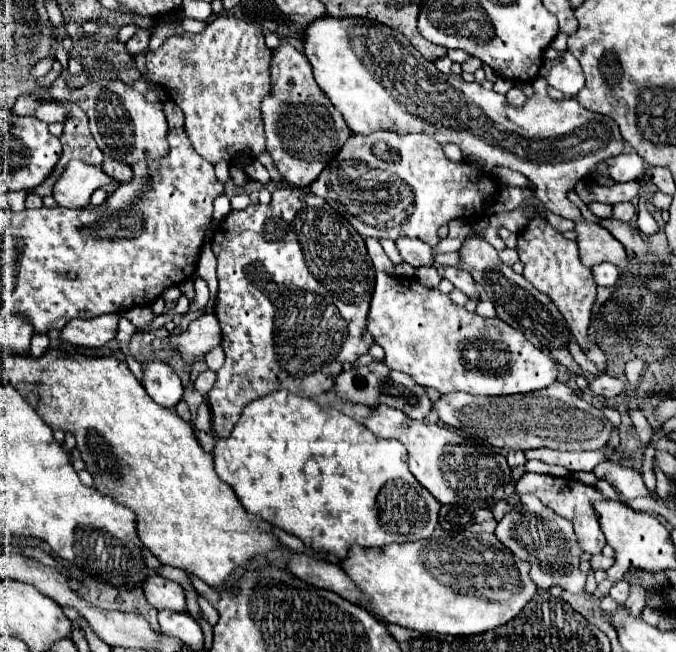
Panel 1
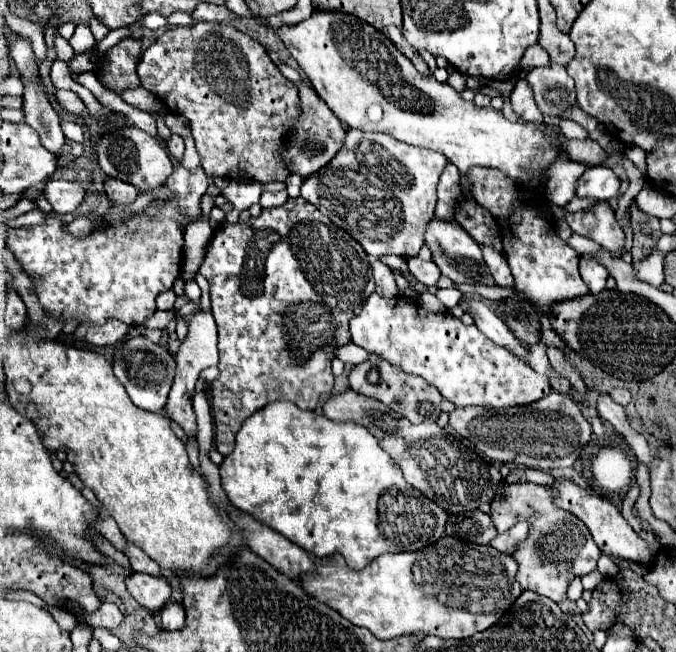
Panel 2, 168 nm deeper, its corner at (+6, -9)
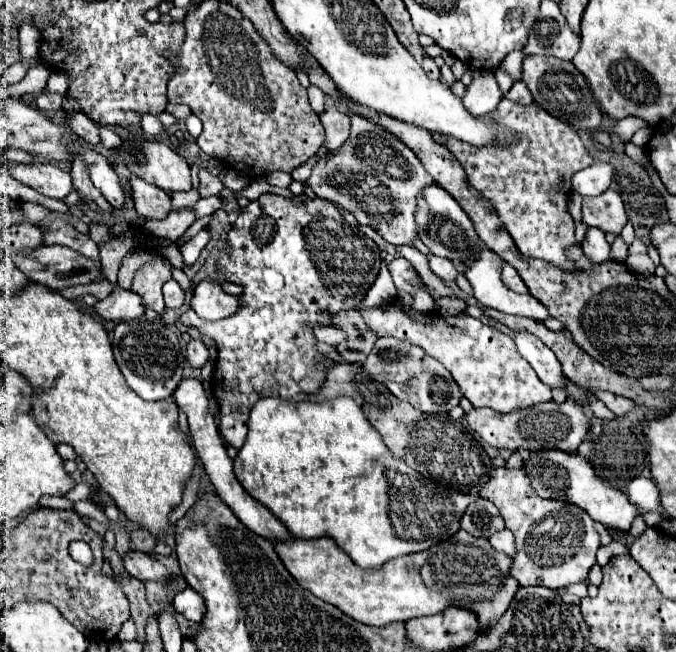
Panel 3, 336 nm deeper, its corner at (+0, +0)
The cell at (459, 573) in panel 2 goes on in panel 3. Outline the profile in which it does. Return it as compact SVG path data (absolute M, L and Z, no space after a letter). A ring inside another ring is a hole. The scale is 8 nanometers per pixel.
M459 530L451 540L441 542L425 552L419 554L409 554L409 556L401 556L395 558L391 562L387 562L381 570L363 570L359 568L331 538L321 536L317 540L289 540L289 544L277 544L277 556L281 556L281 562L285 564L285 568L289 570L289 574L309 592L313 592L317 598L337 606L341 612L345 612L347 616L351 616L353 620L367 624L367 626L387 626L391 622L407 622L411 618L419 618L419 616L433 616L449 606L459 606L459 608L467 608L473 610L479 616L479 624L483 630L491 628L501 616L503 612L509 608L509 602L513 600L519 584L515 578L509 576L509 566L511 566L511 558L505 554L499 554L497 550L493 550L493 546L489 544L487 538L475 538L471 534L467 534L465 530ZM429 566L431 570L431 578L429 582L423 580L421 576L421 568Z

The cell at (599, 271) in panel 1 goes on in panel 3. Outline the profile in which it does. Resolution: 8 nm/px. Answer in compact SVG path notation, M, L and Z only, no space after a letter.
M587 228L587 234L581 242L581 248L595 264L601 264L601 262L609 260L609 250L611 248L605 240L605 232L599 230L599 228Z

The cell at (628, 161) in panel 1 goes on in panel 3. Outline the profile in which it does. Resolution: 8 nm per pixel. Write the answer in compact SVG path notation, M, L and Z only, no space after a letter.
M597 160L589 168L573 176L573 192L579 196L597 196L609 188L611 180L613 180L613 166Z

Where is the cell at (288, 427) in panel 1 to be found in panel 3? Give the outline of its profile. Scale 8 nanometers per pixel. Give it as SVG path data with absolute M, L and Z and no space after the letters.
M261 398L257 400L257 404L251 408L249 414L249 432L247 432L247 440L243 444L243 448L239 450L237 458L235 458L235 476L241 482L241 486L255 498L259 500L263 506L267 506L283 524L285 528L289 528L293 538L319 538L319 536L329 536L337 542L337 546L341 550L345 550L349 554L349 558L353 562L357 562L361 568L381 568L385 562L397 558L397 556L407 556L407 554L415 554L415 552L423 552L429 550L431 546L439 544L441 540L449 540L457 530L459 530L459 522L461 516L465 512L465 508L477 498L477 494L463 494L457 490L449 490L441 484L437 484L421 474L417 474L413 468L409 468L401 458L393 456L389 452L389 448L383 444L381 436L377 436L377 432L369 426L367 418L363 416L359 404L351 398L333 398L327 400L323 404L317 402L287 402L281 398Z

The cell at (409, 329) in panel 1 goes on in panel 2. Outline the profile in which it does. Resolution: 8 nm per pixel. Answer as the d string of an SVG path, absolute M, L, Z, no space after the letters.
M373 293L361 313L351 319L351 339L397 369L423 377L457 407L481 405L501 409L527 405L543 399L551 391L547 375L533 371L525 361L513 357L509 349L495 345L475 325L465 327L449 311L429 313L401 295L387 299Z

